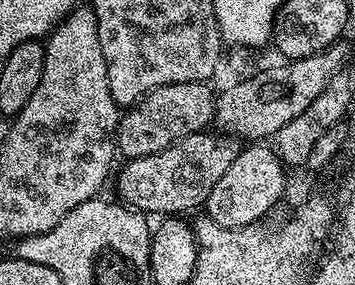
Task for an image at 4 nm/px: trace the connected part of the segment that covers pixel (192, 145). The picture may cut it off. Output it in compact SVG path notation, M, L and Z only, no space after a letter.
M209 131L193 132L172 146L144 158L127 159L118 176L118 192L129 207L143 213L166 212L162 214L186 214L193 208L201 209L206 203L212 186L224 178L224 170L240 151L237 139L226 134L209 136Z

